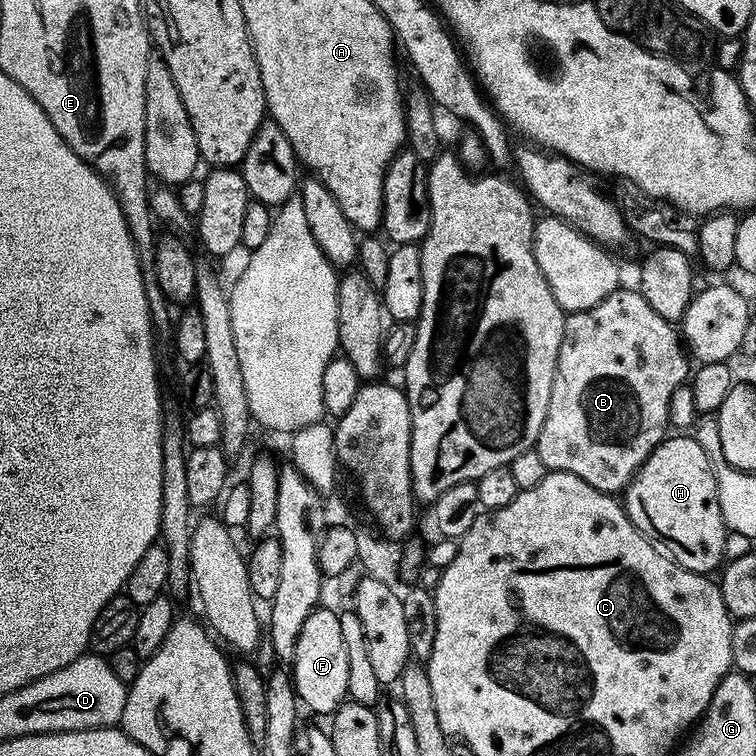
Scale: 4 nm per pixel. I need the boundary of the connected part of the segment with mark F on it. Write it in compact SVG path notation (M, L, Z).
M318 606L302 622L302 634L298 634L296 657L290 661L290 675L299 703L324 718L345 703L350 678L350 662L346 662L346 641L342 638L342 622L339 615L325 606Z

